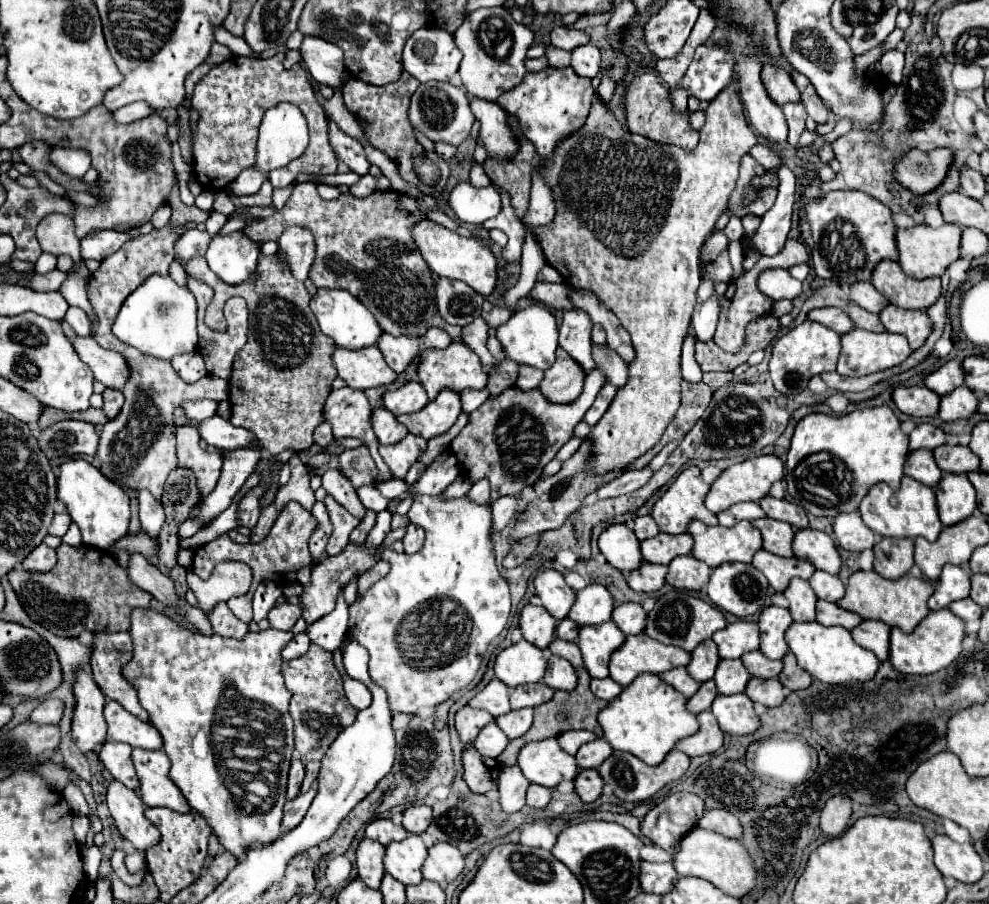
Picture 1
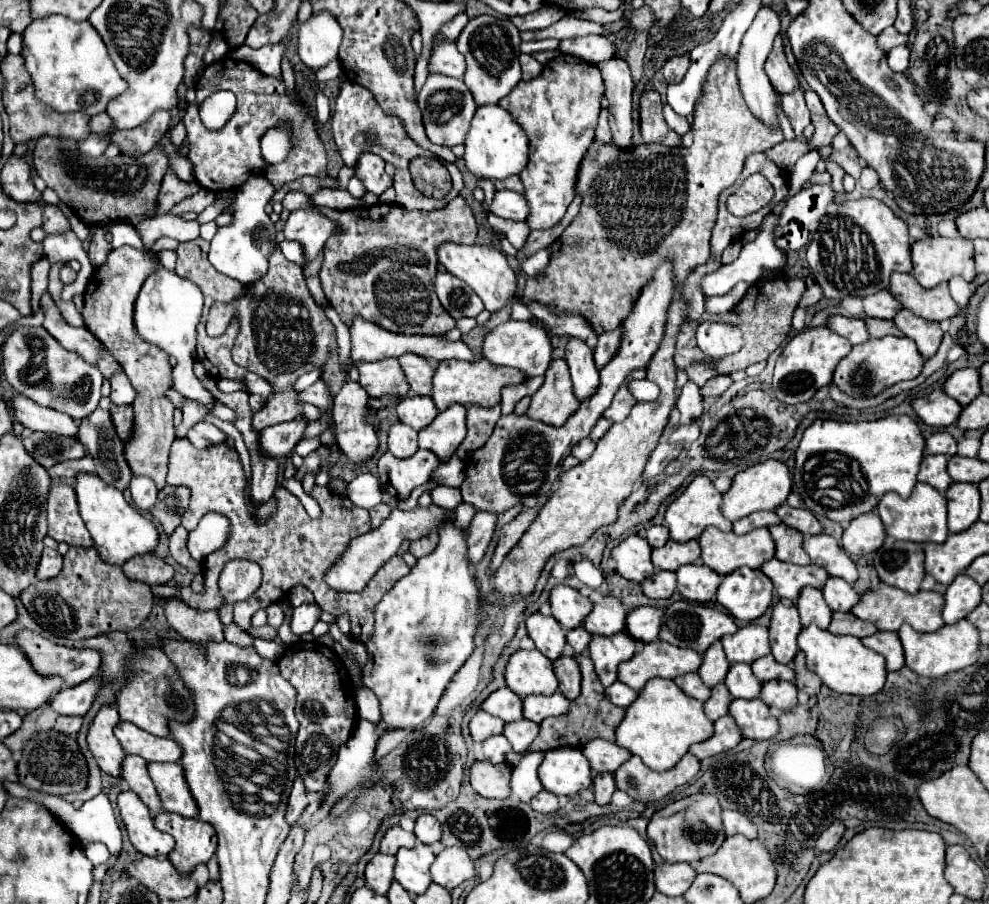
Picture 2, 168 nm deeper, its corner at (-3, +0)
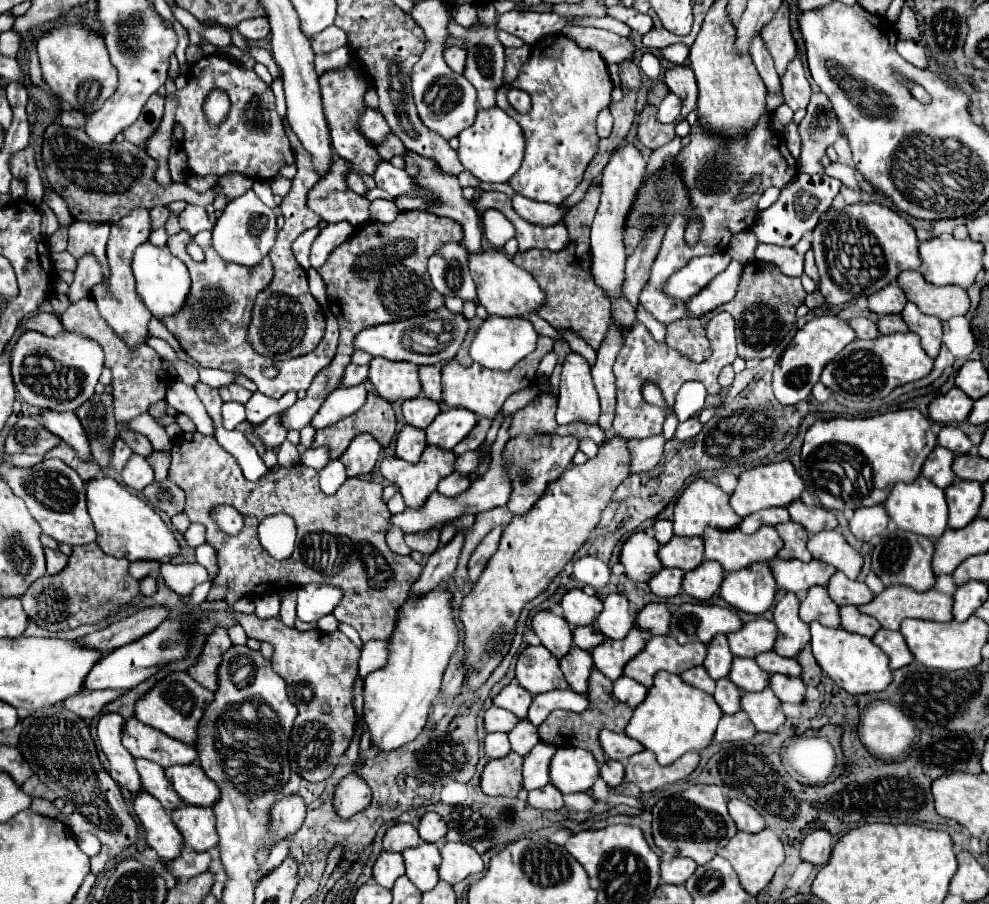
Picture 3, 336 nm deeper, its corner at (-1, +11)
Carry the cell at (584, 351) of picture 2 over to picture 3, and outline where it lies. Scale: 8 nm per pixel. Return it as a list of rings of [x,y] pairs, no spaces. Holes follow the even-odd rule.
[[[575,352],[563,362],[561,384],[559,384],[559,408],[557,424],[597,424],[599,398],[593,386],[589,364]]]

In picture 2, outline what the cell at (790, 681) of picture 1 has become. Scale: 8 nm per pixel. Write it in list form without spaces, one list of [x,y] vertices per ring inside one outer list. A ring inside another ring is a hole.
[[[801,651],[793,659],[793,669],[795,669],[795,675],[797,675],[797,679],[795,679],[797,689],[805,691],[807,695],[817,695],[819,687],[821,687],[821,679],[805,667],[805,655]]]

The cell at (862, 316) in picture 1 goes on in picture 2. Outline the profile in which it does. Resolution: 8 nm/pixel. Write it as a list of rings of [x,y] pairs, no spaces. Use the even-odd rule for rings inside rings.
[[[865,317],[863,319],[867,329],[869,329],[869,335],[871,337],[885,337],[885,335],[895,335],[895,337],[901,337],[903,333],[895,327],[893,321],[885,321],[885,319],[873,319],[873,317]]]

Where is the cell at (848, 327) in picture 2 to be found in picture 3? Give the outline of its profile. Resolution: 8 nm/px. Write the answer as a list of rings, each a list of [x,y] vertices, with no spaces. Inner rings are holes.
[[[853,318],[851,322],[851,328],[857,332],[857,338],[863,338],[863,340],[873,340],[879,336],[879,330],[877,330],[877,324],[867,320],[867,318]]]

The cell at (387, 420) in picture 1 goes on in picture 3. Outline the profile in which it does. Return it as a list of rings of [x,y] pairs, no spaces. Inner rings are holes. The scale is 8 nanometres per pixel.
[[[405,426],[399,436],[397,436],[397,444],[395,444],[395,452],[401,460],[417,464],[419,456],[423,454],[423,448],[427,448],[427,438],[425,438],[425,430],[419,428],[411,428]]]

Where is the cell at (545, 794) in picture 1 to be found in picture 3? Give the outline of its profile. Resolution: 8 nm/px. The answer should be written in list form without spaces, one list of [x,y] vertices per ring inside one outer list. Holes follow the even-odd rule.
[[[547,784],[539,790],[531,790],[529,804],[533,808],[539,808],[539,810],[561,810],[565,806],[563,794],[553,784]]]

